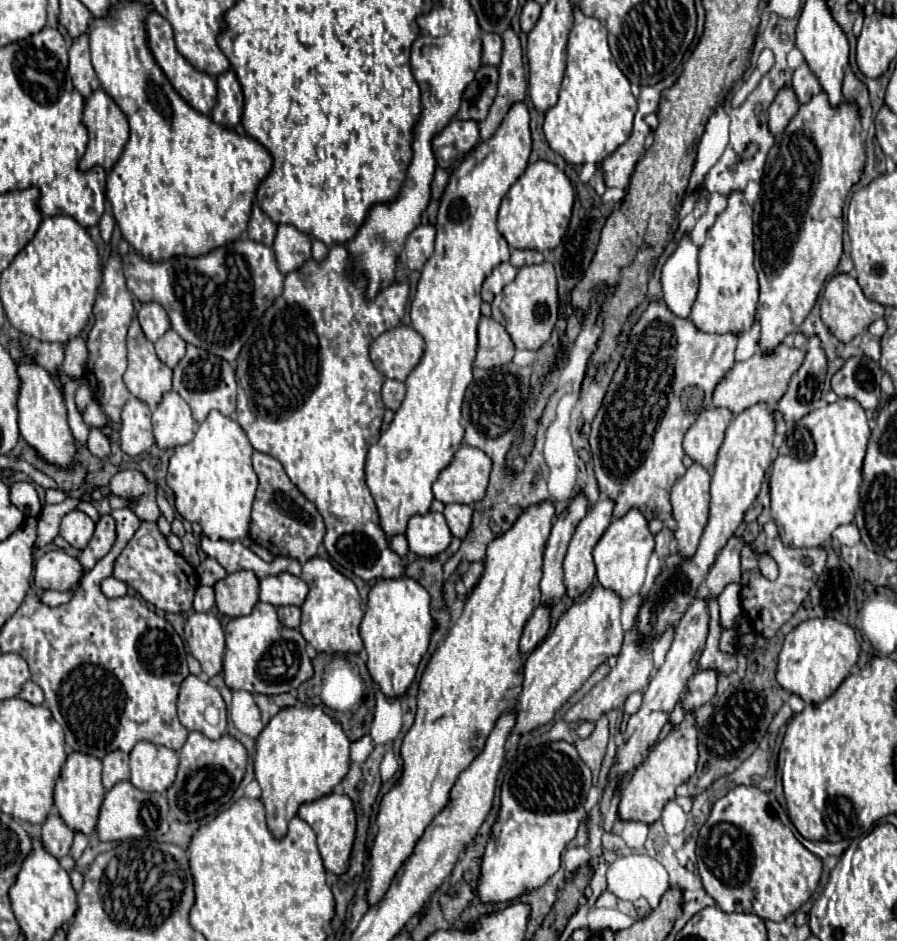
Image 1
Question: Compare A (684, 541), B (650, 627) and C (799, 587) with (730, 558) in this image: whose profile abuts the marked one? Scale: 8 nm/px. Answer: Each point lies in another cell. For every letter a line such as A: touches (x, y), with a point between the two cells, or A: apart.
A: apart
B: touches (716, 558)
C: touches (739, 563)

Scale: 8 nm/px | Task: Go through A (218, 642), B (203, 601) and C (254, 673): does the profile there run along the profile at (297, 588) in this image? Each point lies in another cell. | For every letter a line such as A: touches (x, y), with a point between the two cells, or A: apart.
A: apart
B: apart
C: touches (268, 603)

